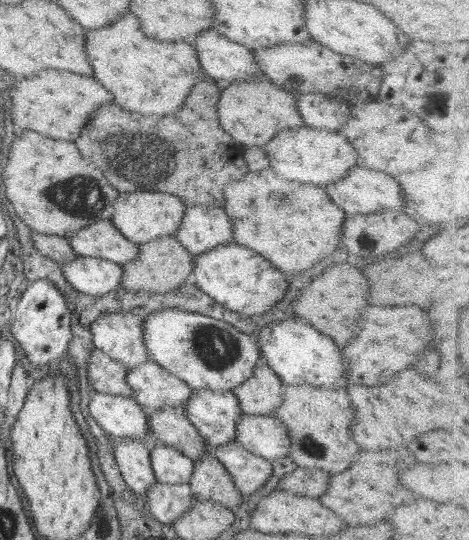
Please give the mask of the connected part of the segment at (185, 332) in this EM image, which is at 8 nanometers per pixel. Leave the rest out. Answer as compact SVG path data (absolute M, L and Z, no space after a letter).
M164 306L163 309L152 313L149 317L142 316L142 338L148 356L162 369L169 371L179 380L186 382L192 390L234 391L252 376L256 363L261 359L260 348L251 336L238 332L234 325L200 313L183 311L178 307Z

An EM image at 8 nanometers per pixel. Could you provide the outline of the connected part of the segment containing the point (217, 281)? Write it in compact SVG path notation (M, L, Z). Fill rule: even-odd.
M236 242L221 244L208 252L196 254L192 273L196 276L198 290L202 290L219 302L226 311L246 316L265 315L272 310L285 298L290 281L288 273L268 262L255 250Z

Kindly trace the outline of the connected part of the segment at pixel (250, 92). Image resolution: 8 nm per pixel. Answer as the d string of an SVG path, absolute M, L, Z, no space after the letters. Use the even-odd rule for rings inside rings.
M237 80L222 84L217 104L217 115L222 128L243 146L264 147L281 130L298 128L305 124L296 106L296 94L271 80Z

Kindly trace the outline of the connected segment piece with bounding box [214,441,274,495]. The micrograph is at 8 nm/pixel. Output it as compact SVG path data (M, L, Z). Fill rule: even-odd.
M227 442L214 448L217 459L233 476L236 488L244 495L251 495L262 488L272 476L272 462L248 452L240 443Z

